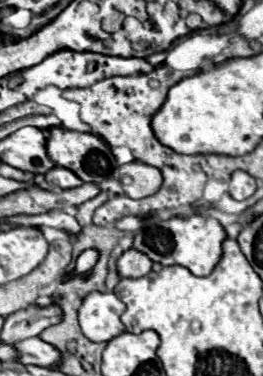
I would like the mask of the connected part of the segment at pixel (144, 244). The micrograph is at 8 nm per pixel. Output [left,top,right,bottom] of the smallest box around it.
[132,213,226,277]

